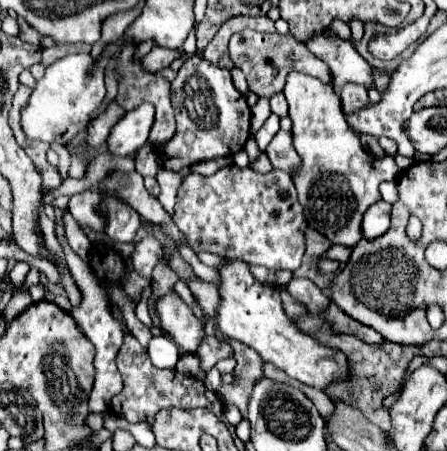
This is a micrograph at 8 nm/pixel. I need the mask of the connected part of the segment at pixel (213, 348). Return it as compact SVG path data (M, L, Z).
M204 337L204 343L200 345L200 353L196 351L198 359L200 359L200 367L202 369L210 369L214 367L220 359L232 357L232 347L228 343L222 343L214 337Z

